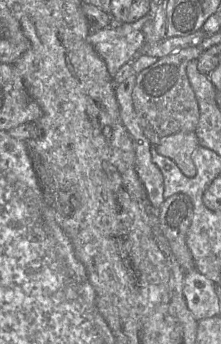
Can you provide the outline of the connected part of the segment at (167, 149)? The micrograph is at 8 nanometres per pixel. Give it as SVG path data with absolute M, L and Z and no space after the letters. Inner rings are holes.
M195 131L177 132L163 138L157 145L157 152L172 159L187 177L196 175L192 153L199 146Z

